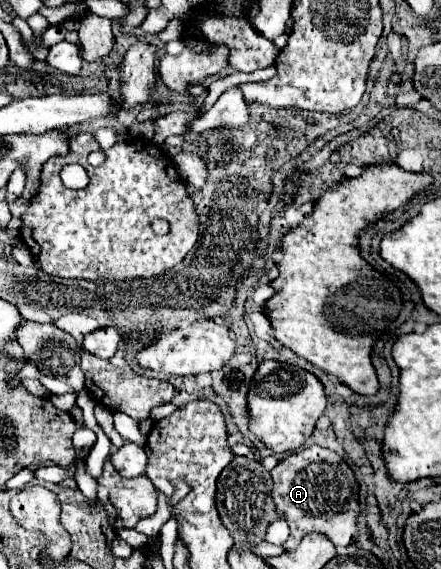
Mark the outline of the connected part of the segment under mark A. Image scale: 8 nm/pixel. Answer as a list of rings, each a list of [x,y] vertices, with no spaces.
[[[319,445],[301,449],[299,453],[279,461],[271,471],[271,479],[275,509],[285,517],[291,529],[289,539],[283,543],[285,551],[293,551],[309,533],[327,535],[327,539],[337,547],[349,547],[353,543],[359,515],[357,481],[351,467],[335,451]]]

